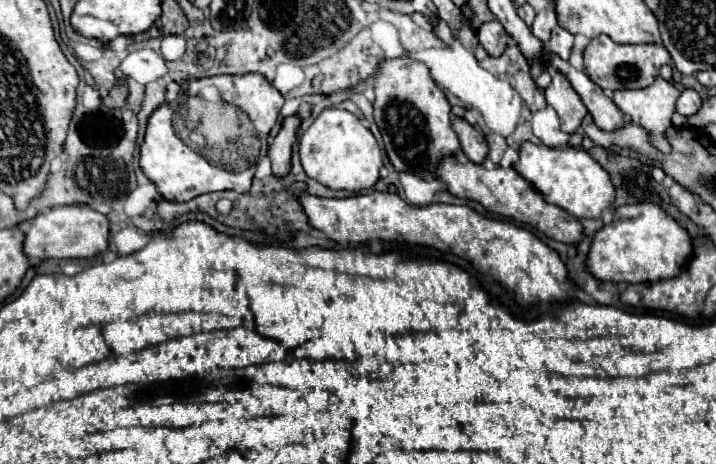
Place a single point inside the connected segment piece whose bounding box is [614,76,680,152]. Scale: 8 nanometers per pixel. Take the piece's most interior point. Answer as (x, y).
(652, 108)

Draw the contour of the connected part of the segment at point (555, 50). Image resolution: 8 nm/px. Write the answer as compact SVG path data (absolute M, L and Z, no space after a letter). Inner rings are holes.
M556 26L552 30L552 38L548 42L544 42L544 54L556 54L562 60L568 60L572 46L574 46L574 36L566 28Z

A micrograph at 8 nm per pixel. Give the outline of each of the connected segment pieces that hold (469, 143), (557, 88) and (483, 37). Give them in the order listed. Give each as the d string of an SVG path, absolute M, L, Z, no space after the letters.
M456 118L452 122L454 132L458 134L458 140L462 144L462 152L474 162L474 164L482 164L488 156L488 144L482 132L478 132L474 126L470 126L464 118Z
M554 72L552 82L544 94L546 94L546 102L558 112L562 130L568 134L576 132L576 128L580 126L588 110L584 108L584 102L580 100L580 96L576 96L576 90L572 88L572 84L568 84L568 78L560 76L560 72Z
M490 20L484 22L478 28L478 42L486 48L486 52L490 56L500 56L504 52L504 48L508 46L508 34L504 32L504 26L498 20Z

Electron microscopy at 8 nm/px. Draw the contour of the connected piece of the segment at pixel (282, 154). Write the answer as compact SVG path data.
M300 104L298 112L292 116L286 116L282 120L280 132L276 134L274 142L268 148L268 158L272 162L272 174L274 176L286 176L290 172L292 166L292 144L296 142L296 132L302 124L302 120L306 120L312 112L310 104Z

